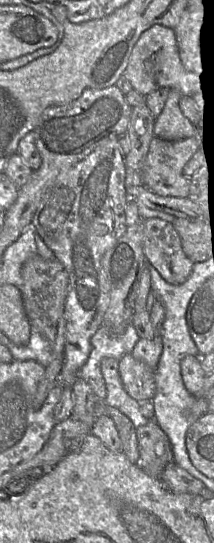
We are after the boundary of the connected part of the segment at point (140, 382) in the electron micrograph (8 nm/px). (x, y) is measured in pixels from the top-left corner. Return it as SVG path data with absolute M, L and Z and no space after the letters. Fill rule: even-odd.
M129 353L118 360L118 373L124 390L132 399L140 404L152 402L156 393L155 370Z

